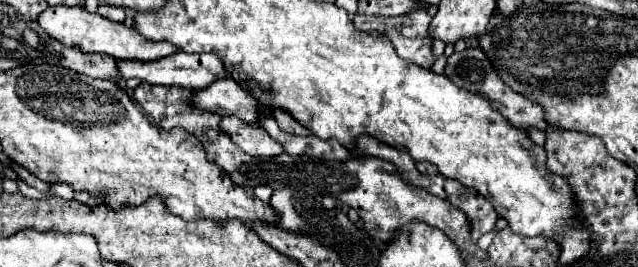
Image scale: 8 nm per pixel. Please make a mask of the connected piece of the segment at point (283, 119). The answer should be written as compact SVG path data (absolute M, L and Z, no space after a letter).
M273 108L273 118L277 120L279 128L283 132L289 132L289 134L295 134L295 136L307 136L307 128L303 128L295 118L291 118L287 112L279 110L279 108Z

